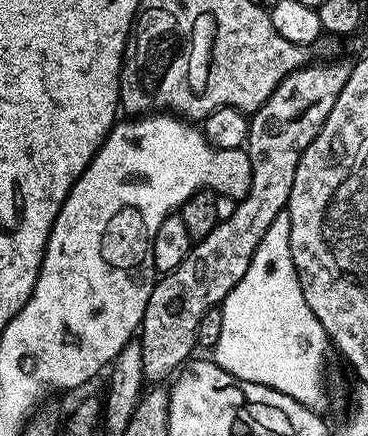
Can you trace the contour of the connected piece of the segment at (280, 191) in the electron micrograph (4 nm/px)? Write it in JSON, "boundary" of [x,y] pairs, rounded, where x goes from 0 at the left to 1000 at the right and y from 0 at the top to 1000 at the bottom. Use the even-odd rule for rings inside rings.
{"boundary":[[[899,140],[891,149],[856,149],[859,144],[837,144],[818,158],[799,158],[796,165],[777,177],[758,197],[742,209],[742,218],[731,218],[731,227],[720,227],[720,236],[696,259],[679,261],[677,275],[682,298],[671,312],[668,344],[671,362],[682,369],[682,429],[671,440],[671,450],[641,468],[633,493],[622,493],[622,502],[598,507],[590,521],[579,521],[579,530],[568,530],[568,539],[557,539],[557,548],[527,555],[522,560],[514,585],[492,601],[478,617],[440,628],[424,642],[416,667],[405,677],[405,695],[394,704],[394,722],[389,725],[389,743],[372,764],[372,780],[389,798],[386,821],[386,867],[399,878],[443,878],[443,872],[473,867],[522,826],[524,807],[535,800],[535,759],[538,743],[557,727],[557,718],[571,709],[603,702],[606,690],[622,677],[622,667],[633,667],[633,658],[644,658],[644,649],[655,649],[655,640],[666,631],[666,622],[677,622],[677,603],[688,594],[688,585],[698,576],[698,567],[709,557],[709,548],[720,548],[720,530],[731,530],[731,511],[742,511],[742,502],[753,502],[753,493],[772,486],[780,477],[780,459],[785,456],[785,438],[796,438],[796,411],[807,411],[807,374],[818,374],[818,356],[829,346],[829,337],[840,337],[840,328],[851,328],[851,319],[872,300],[872,291],[883,282],[883,273],[894,264],[894,255],[905,255],[905,236],[916,236],[916,218],[927,218],[927,209],[938,200],[938,190],[948,181],[957,163],[951,147],[940,149],[932,140]]]}

